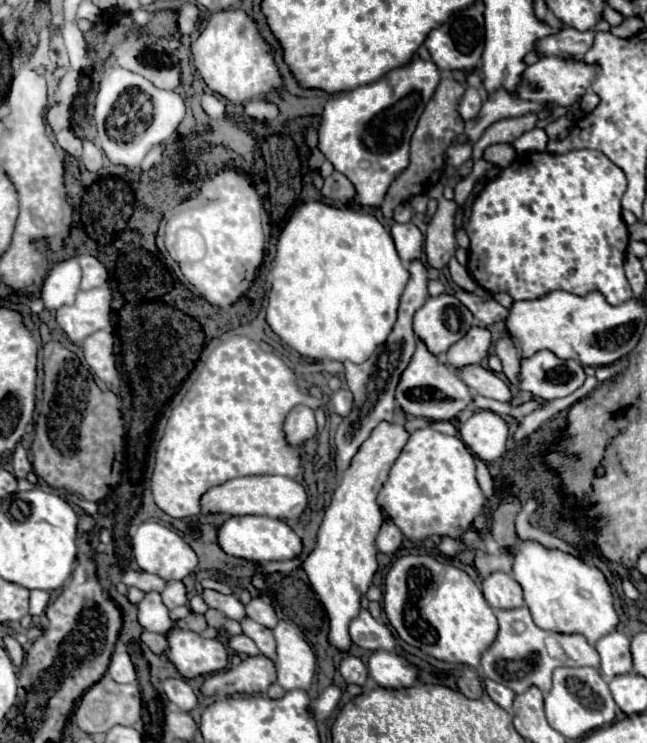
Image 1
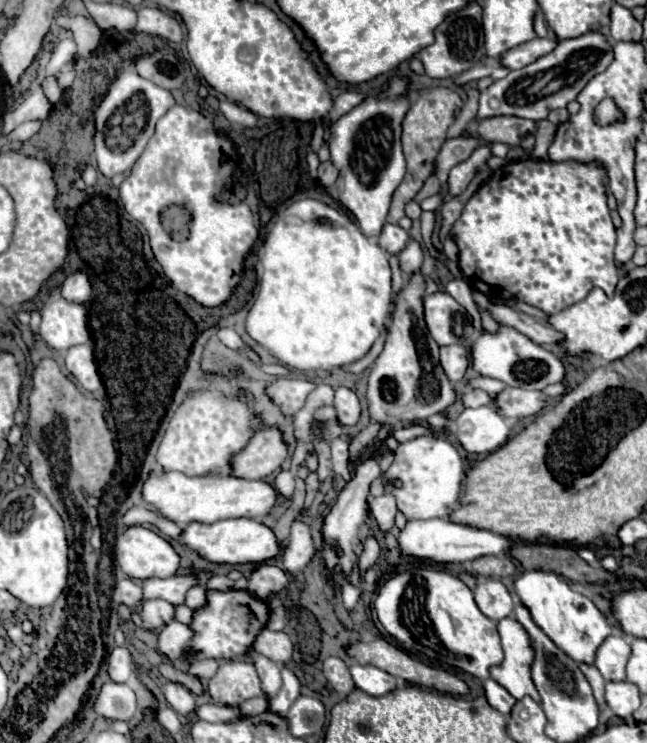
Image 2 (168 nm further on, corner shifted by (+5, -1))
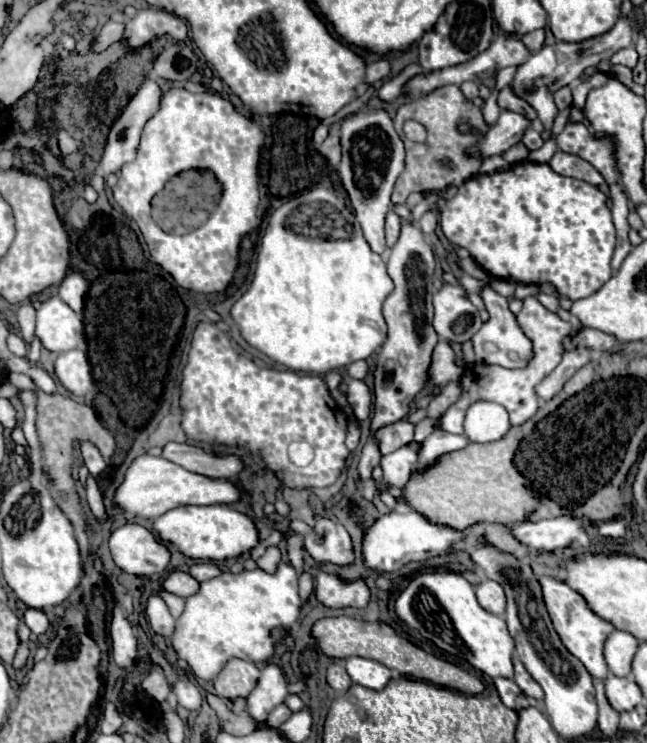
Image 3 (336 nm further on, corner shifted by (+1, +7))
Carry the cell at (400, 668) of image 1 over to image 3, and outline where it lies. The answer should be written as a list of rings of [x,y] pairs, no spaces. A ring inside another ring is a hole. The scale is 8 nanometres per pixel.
[[[348,657],[346,659],[346,671],[350,673],[350,679],[362,687],[368,689],[384,689],[384,685],[390,681],[392,671],[372,659],[364,659],[364,657]]]

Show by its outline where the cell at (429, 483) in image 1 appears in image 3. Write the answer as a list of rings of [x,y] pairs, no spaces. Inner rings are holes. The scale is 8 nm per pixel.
[[[436,427],[434,433],[420,443],[416,471],[422,473],[422,471],[430,469],[432,465],[436,465],[436,461],[442,455],[458,451],[458,449],[464,449],[466,445],[468,445],[468,437],[466,435],[454,435],[454,433],[448,433],[444,429]]]

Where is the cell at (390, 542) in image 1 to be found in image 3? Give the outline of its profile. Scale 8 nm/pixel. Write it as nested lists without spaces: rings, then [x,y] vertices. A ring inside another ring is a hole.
[[[408,443],[404,447],[400,447],[394,453],[388,453],[382,457],[380,467],[384,469],[380,487],[384,491],[388,491],[390,487],[396,489],[404,489],[404,485],[410,481],[410,475],[414,471],[414,461],[418,461],[418,445],[416,443]]]

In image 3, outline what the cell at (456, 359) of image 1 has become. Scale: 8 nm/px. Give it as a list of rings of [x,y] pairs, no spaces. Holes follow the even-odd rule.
[[[440,339],[434,349],[434,365],[430,367],[430,377],[434,377],[434,385],[460,381],[462,375],[464,375],[464,367],[456,363],[454,349],[446,339]]]

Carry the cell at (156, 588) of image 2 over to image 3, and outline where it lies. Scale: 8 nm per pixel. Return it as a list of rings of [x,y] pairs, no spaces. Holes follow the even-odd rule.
[[[196,563],[196,565],[192,565],[190,567],[190,571],[188,571],[196,581],[208,581],[208,579],[212,579],[212,577],[218,577],[220,575],[220,569],[214,565],[214,563]]]

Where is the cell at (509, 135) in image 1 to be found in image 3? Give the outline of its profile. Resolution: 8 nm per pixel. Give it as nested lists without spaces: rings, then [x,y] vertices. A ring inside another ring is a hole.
[[[504,87],[498,93],[498,107],[504,111],[514,111],[524,115],[530,123],[538,121],[538,113],[534,113],[534,109],[530,109],[530,105],[526,105],[526,101],[522,101],[520,97],[514,97],[514,93],[510,93],[510,87]]]

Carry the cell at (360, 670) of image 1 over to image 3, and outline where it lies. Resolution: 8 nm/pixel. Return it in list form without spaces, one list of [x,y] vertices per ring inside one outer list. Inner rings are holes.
[[[332,663],[332,665],[328,667],[328,685],[330,685],[332,689],[336,689],[336,691],[340,691],[340,693],[344,693],[344,691],[348,691],[348,689],[350,689],[352,679],[350,679],[350,675],[346,673],[346,669],[344,669],[342,665]]]

